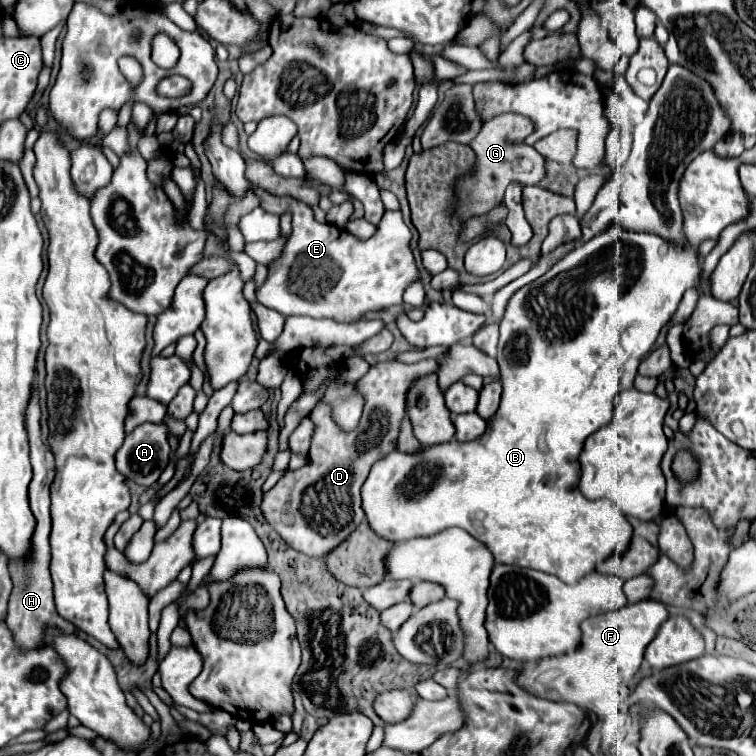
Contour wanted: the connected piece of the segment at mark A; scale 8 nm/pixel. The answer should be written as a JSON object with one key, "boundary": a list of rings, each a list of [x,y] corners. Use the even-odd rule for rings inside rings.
{"boundary":[[[145,422],[125,436],[123,446],[115,454],[115,466],[125,478],[151,486],[169,464],[169,452],[167,424]]]}

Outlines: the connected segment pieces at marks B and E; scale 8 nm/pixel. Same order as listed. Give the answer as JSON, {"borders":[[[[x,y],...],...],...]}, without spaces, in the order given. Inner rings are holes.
{"borders":[[[[613,222],[605,232],[601,232],[597,236],[593,236],[591,240],[581,242],[579,246],[575,246],[565,258],[561,258],[557,264],[553,264],[541,278],[537,278],[537,280],[529,282],[527,286],[519,288],[513,294],[513,298],[509,300],[507,310],[503,314],[503,320],[499,324],[501,338],[499,338],[497,364],[499,364],[499,378],[501,378],[501,384],[503,384],[503,394],[501,394],[499,410],[487,422],[489,430],[485,434],[481,434],[479,438],[471,440],[471,442],[449,440],[449,442],[435,444],[435,446],[423,446],[421,450],[411,452],[411,454],[401,452],[401,450],[393,450],[385,458],[377,460],[371,466],[371,472],[369,472],[369,476],[367,476],[367,480],[361,488],[361,498],[363,498],[361,508],[365,512],[369,528],[383,540],[407,542],[411,538],[433,536],[437,532],[443,532],[447,528],[457,526],[457,528],[463,528],[465,532],[469,532],[481,544],[485,544],[489,548],[489,552],[493,554],[495,564],[515,564],[515,566],[521,566],[521,568],[533,568],[533,570],[557,576],[559,580],[569,582],[569,584],[573,584],[573,582],[577,582],[577,578],[583,578],[585,574],[593,572],[595,566],[599,562],[607,560],[609,556],[625,552],[629,548],[633,528],[627,522],[627,516],[623,516],[623,512],[617,510],[617,506],[611,500],[607,500],[607,498],[587,500],[581,494],[581,490],[579,490],[579,474],[581,474],[579,454],[583,450],[585,438],[611,420],[611,416],[613,416],[613,398],[621,390],[633,388],[633,378],[637,376],[639,362],[647,356],[647,352],[651,352],[661,328],[669,322],[669,318],[677,310],[685,290],[695,288],[695,290],[699,290],[701,296],[711,294],[711,280],[709,278],[703,280],[701,270],[703,270],[703,258],[697,254],[695,248],[691,248],[689,242],[685,242],[685,246],[677,246],[677,244],[667,242],[665,238],[661,238],[657,234],[629,232],[621,224]]],[[[251,186],[253,194],[259,198],[261,208],[281,216],[283,212],[291,212],[293,232],[287,238],[281,256],[267,266],[267,278],[263,286],[255,290],[255,298],[259,304],[277,310],[283,316],[311,316],[311,318],[331,318],[337,322],[355,322],[361,314],[371,310],[383,310],[401,304],[401,296],[409,284],[419,280],[419,270],[415,266],[413,252],[409,248],[411,230],[405,226],[401,212],[387,210],[377,226],[377,232],[369,240],[359,240],[357,236],[349,234],[345,228],[335,228],[333,224],[321,224],[313,218],[311,208],[295,200],[291,196],[277,196],[267,192],[261,186]]]]}

